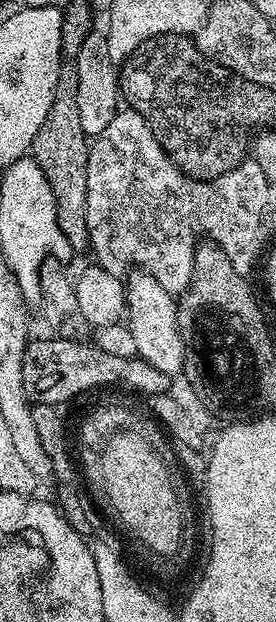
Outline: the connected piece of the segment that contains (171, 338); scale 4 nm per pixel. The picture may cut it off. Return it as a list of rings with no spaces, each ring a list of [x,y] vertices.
[[[132,274],[126,279],[126,325],[130,333],[134,333],[136,355],[154,365],[154,369],[162,369],[162,373],[179,376],[184,369],[184,343],[176,316],[177,300],[166,289],[162,289],[153,275]]]

